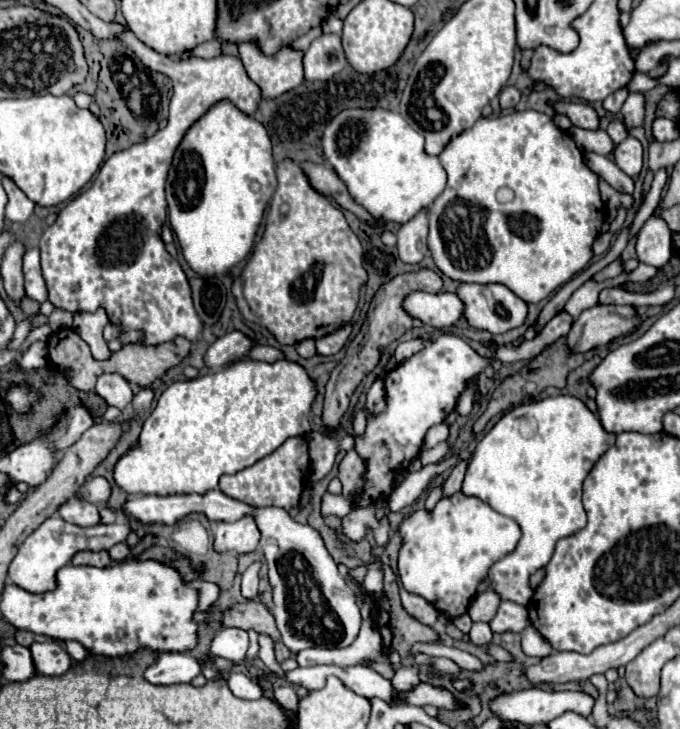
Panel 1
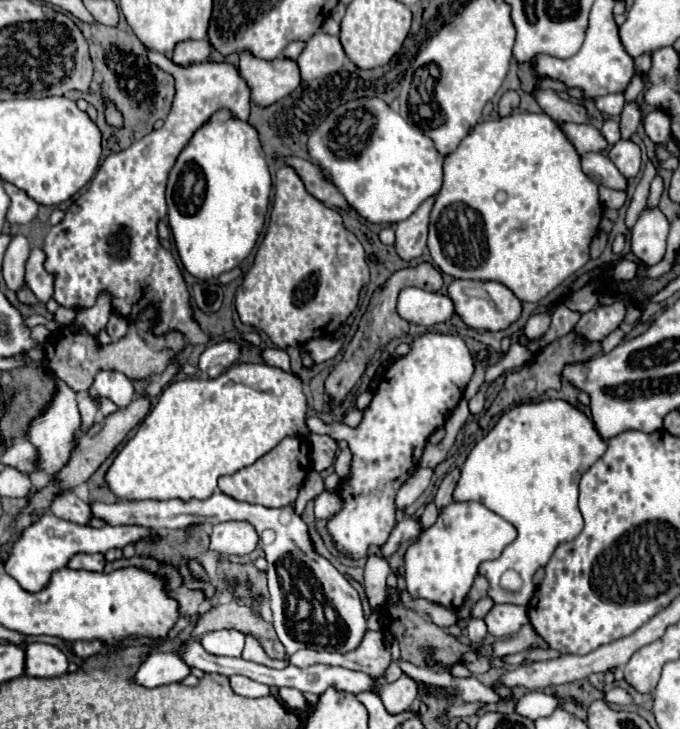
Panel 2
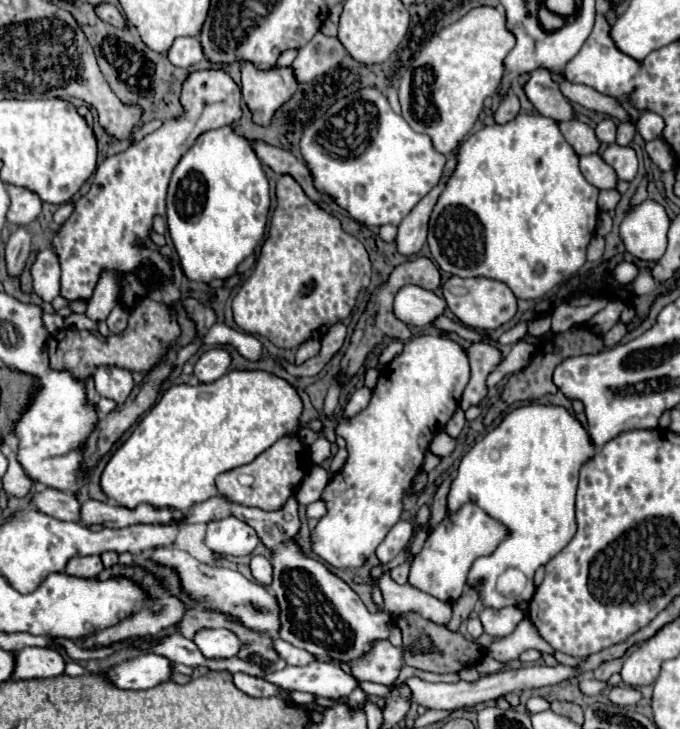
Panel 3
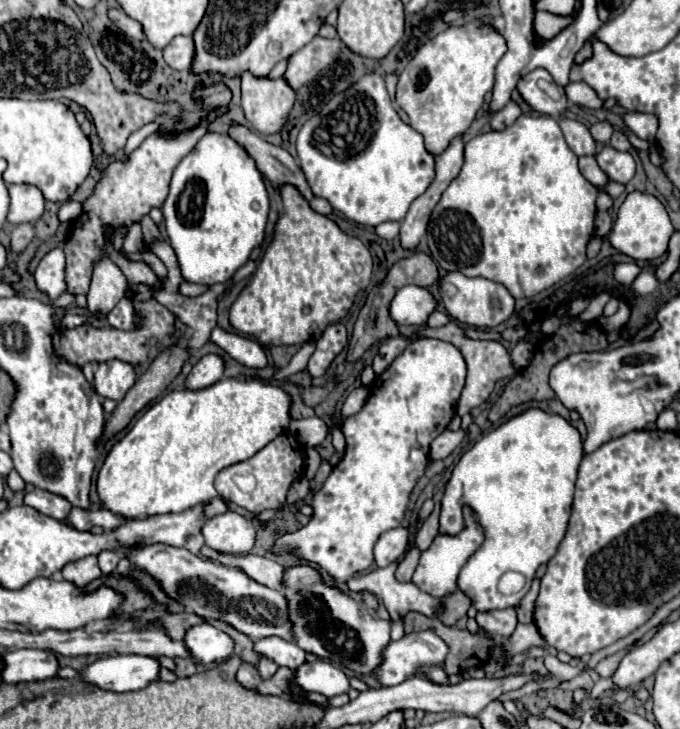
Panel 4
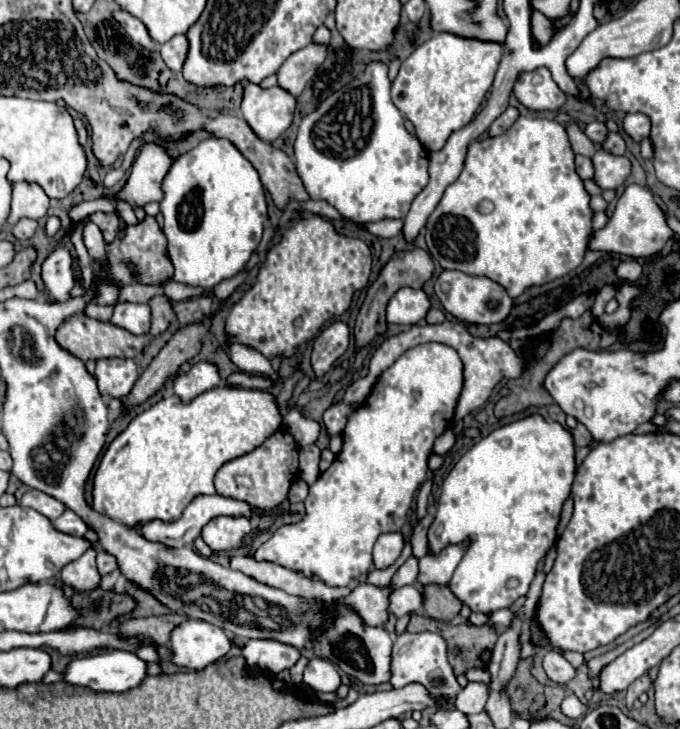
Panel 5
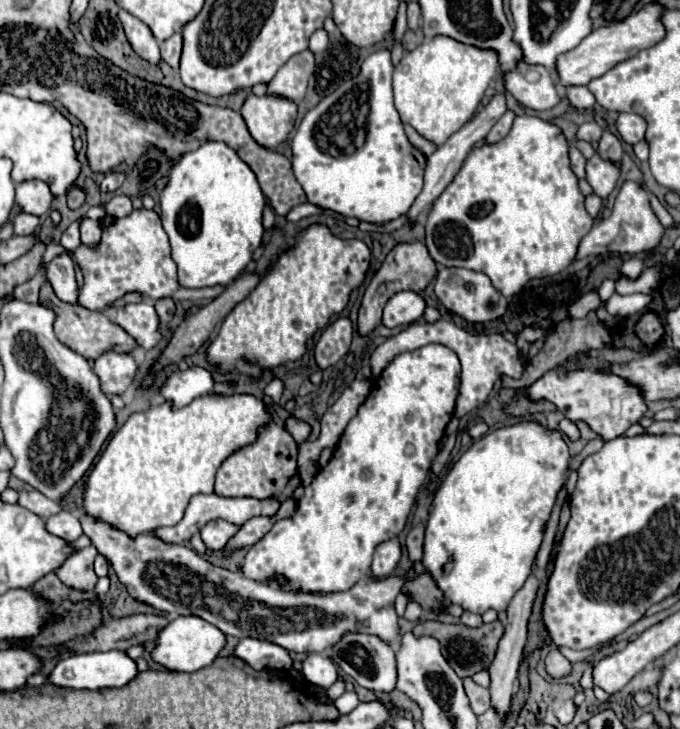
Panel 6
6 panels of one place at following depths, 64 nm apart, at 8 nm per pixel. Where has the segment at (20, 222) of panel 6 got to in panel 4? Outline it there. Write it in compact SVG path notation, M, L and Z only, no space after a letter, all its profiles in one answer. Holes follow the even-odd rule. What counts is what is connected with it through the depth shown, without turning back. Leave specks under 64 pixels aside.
M30 222L28 224L18 224L18 226L14 226L10 238L12 238L12 250L22 252L26 248L26 244L34 238L34 226Z

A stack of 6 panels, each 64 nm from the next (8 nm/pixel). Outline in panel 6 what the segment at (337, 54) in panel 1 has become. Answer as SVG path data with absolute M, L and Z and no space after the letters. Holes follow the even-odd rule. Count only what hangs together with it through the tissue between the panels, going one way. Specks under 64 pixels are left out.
M304 50L296 56L292 56L278 74L268 82L268 96L284 96L286 100L300 102L306 94L308 78L314 72L314 54L310 50Z

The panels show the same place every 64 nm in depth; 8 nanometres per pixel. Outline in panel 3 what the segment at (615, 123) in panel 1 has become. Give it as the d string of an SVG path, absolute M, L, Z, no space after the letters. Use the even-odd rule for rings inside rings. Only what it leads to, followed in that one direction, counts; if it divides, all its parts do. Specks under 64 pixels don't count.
M602 120L602 122L598 122L598 126L596 126L594 132L596 132L596 138L600 142L612 144L614 138L616 138L616 124L612 120Z

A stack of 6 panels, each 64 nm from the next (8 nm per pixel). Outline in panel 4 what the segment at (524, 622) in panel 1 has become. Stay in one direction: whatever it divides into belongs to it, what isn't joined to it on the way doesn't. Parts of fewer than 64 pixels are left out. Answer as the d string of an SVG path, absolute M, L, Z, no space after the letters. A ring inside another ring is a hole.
M504 608L504 610L488 610L488 612L478 612L476 622L480 628L484 628L488 634L496 636L510 636L518 624L516 610L514 608Z

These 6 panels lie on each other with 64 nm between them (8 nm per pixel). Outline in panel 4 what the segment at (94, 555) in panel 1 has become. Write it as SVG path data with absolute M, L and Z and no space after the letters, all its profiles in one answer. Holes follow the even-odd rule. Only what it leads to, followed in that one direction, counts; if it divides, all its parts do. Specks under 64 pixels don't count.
M84 556L84 558L76 560L76 562L66 564L66 566L62 568L62 576L64 576L64 580L76 584L78 588L84 588L84 586L90 584L92 580L100 578L102 572L100 572L100 568L98 568L96 556Z

